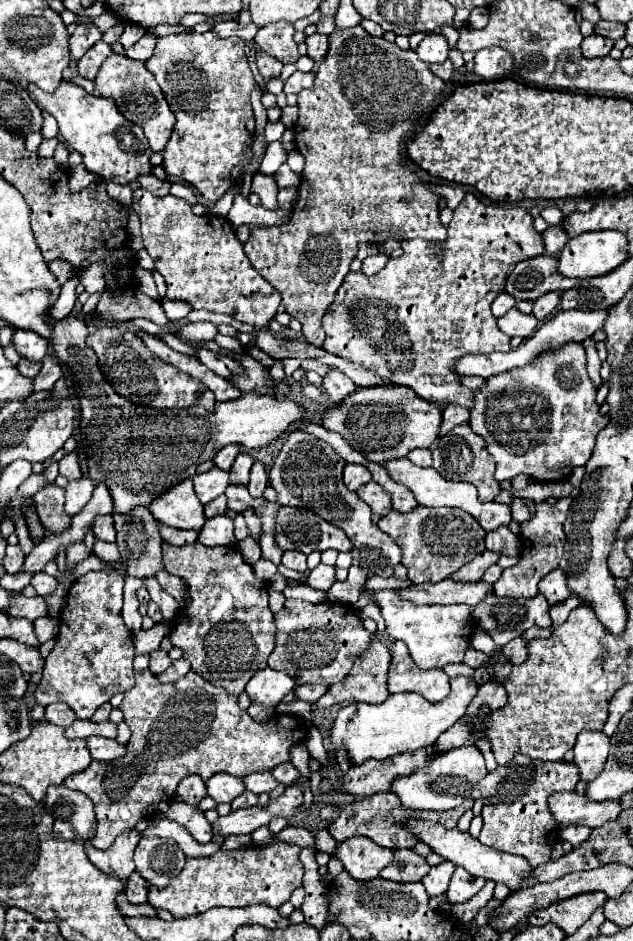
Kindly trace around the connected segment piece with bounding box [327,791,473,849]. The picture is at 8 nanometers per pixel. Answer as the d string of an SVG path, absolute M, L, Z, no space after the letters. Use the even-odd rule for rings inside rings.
M381 791L381 793L375 793L367 799L361 799L357 803L351 803L349 807L345 807L339 817L335 821L329 823L329 833L341 843L343 839L349 839L353 835L365 835L369 839L373 839L377 845L381 847L389 847L389 849L401 849L401 847L415 847L415 843L419 843L419 839L415 839L415 835L411 835L411 831L407 831L407 827L403 827L403 823L407 823L407 819L425 819L425 821L433 821L433 823L439 823L443 825L445 829L453 829L459 821L459 817L469 811L473 807L473 799L465 799L459 807L451 809L451 811L409 811L409 809L403 809L399 799L389 793L389 791Z

